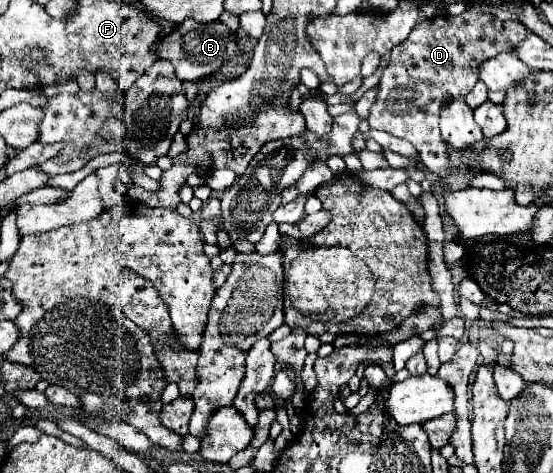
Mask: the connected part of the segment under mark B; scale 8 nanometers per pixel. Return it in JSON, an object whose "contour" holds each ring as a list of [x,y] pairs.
{"contour":[[[185,20],[183,24],[175,26],[175,30],[169,36],[165,36],[165,40],[157,44],[157,56],[173,62],[177,78],[181,82],[195,82],[217,74],[225,64],[239,64],[243,58],[243,50],[237,34],[233,34],[225,24],[215,22],[209,26],[199,24],[195,20]]]}

